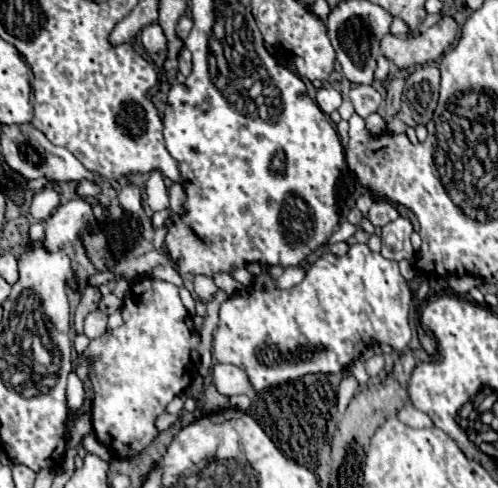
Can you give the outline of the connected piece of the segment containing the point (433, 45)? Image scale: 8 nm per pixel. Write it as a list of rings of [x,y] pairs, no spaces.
[[[442,16],[434,26],[430,26],[418,36],[398,38],[394,34],[386,34],[382,38],[380,50],[398,68],[410,68],[414,64],[438,60],[444,54],[444,50],[454,42],[456,32],[456,20],[452,16]]]

